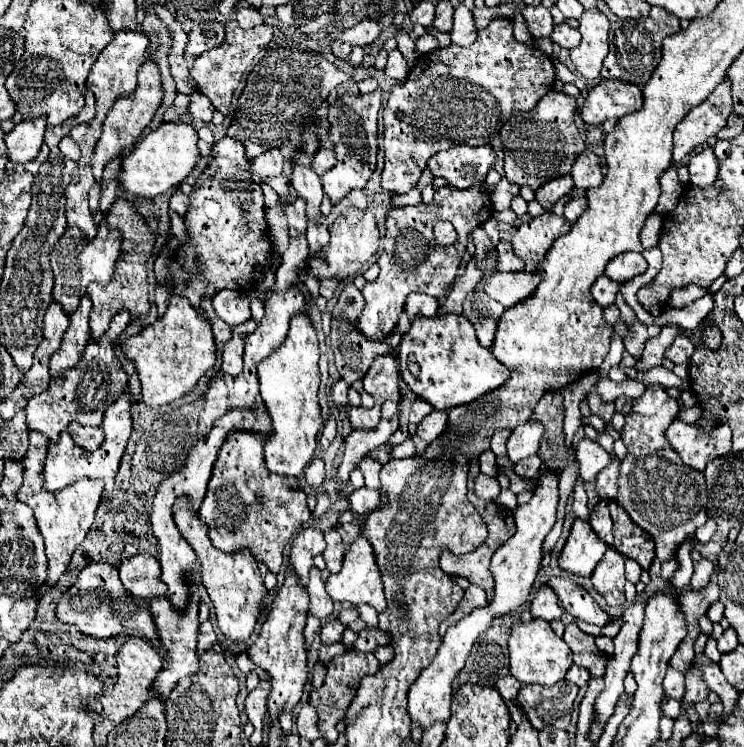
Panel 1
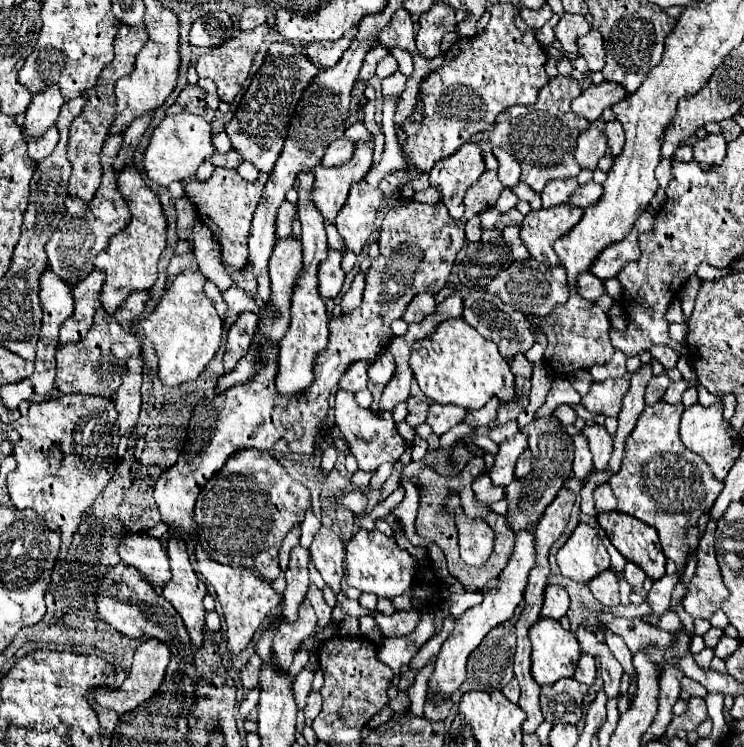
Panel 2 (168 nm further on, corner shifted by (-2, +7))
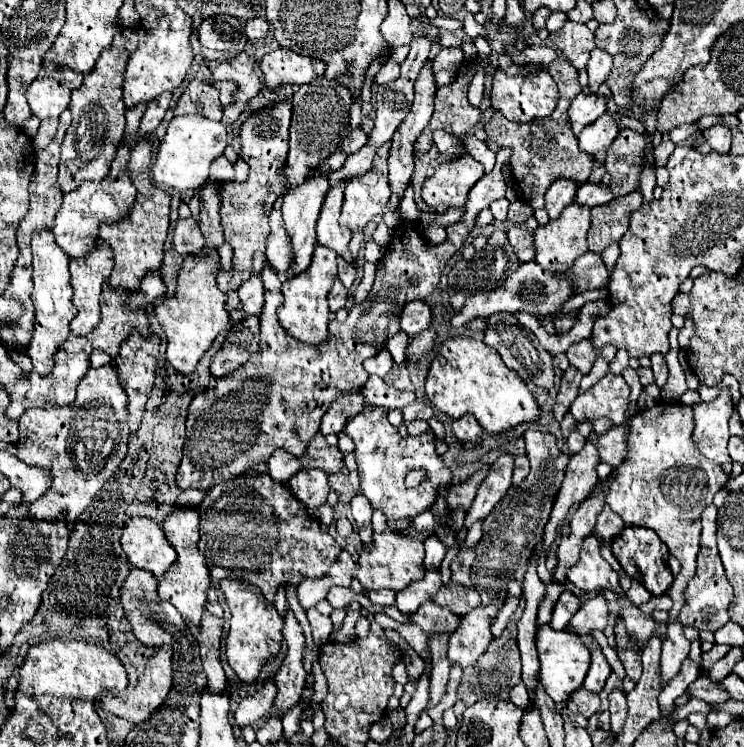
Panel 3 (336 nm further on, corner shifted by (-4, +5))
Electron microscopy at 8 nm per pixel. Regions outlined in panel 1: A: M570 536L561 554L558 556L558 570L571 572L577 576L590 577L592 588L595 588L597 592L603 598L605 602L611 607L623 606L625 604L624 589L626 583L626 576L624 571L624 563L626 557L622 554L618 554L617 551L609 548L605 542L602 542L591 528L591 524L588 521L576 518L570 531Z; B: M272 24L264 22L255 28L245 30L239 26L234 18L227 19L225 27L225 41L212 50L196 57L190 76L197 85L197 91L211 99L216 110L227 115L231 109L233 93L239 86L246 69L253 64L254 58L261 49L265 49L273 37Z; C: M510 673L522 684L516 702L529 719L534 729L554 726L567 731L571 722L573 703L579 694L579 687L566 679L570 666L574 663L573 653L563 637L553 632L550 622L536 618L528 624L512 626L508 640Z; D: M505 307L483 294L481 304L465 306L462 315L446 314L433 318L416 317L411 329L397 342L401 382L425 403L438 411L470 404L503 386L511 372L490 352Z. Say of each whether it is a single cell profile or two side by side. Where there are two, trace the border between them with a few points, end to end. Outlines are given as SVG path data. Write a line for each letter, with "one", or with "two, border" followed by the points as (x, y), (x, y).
A: two, border (608, 547), (598, 562), (590, 576)
B: one
C: two, border (565, 679), (560, 679), (552, 685), (522, 685)
D: two, border (462, 314), (472, 325), (477, 340), (489, 349)

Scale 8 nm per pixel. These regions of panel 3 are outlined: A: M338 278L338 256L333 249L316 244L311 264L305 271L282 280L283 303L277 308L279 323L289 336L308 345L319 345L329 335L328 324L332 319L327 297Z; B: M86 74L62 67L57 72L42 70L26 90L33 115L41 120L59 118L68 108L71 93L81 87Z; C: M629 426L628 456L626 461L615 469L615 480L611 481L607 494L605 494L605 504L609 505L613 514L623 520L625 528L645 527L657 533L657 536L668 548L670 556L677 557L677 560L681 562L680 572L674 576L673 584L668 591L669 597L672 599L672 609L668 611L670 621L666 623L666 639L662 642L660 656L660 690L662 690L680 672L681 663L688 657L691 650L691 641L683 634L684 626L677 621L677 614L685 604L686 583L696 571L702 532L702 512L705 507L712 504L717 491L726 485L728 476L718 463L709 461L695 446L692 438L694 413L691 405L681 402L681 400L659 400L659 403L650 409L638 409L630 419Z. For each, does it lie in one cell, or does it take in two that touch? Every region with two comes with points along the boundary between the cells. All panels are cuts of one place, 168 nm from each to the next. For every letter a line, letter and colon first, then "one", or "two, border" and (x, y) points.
A: one
B: one
C: one

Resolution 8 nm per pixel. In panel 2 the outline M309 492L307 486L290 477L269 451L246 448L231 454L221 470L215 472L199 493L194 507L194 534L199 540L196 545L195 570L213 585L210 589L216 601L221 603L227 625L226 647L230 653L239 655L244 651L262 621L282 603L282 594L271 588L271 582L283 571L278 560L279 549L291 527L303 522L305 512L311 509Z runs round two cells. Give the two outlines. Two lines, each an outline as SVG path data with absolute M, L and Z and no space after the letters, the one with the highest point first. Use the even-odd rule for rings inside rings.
M254 448L236 451L199 493L194 507L196 522L194 534L209 556L218 563L234 568L252 568L260 578L271 584L283 571L278 554L285 536L293 525L303 522L305 512L311 509L309 492L307 486L290 477L279 460L269 451Z
M199 542L196 545L196 572L213 585L210 589L216 601L221 603L223 616L227 625L226 647L230 653L239 655L249 645L262 621L269 616L271 610L282 603L282 594L271 588L271 584L252 570L252 568L234 568L218 563L205 551Z

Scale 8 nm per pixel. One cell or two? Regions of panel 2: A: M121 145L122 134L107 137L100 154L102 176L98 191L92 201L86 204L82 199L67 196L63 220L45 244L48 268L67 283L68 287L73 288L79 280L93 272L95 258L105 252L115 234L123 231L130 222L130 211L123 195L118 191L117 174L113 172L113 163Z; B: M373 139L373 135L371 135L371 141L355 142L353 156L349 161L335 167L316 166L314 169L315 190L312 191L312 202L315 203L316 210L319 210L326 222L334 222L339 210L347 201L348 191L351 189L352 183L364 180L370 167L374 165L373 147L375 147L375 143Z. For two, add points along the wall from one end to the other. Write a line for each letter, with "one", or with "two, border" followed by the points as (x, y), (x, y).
A: one
B: one

